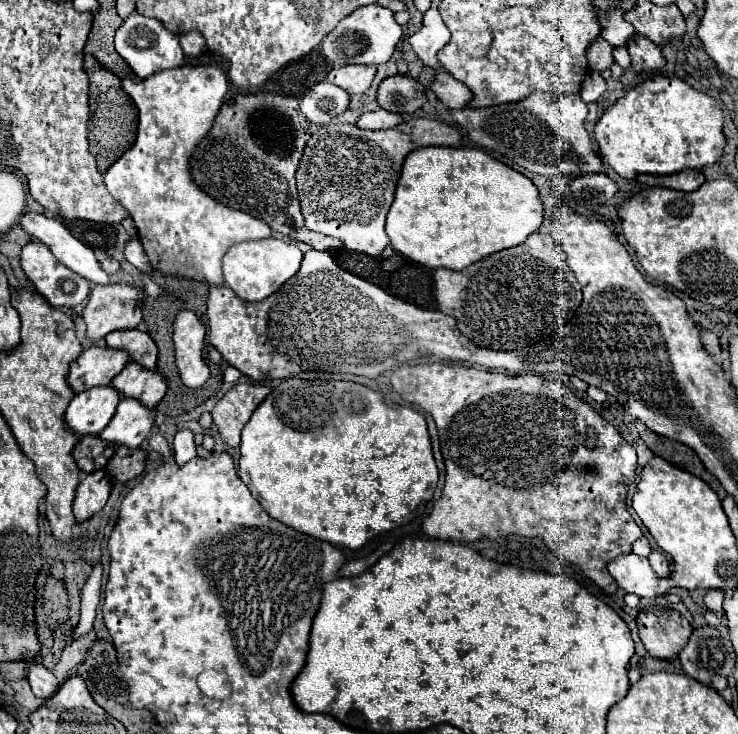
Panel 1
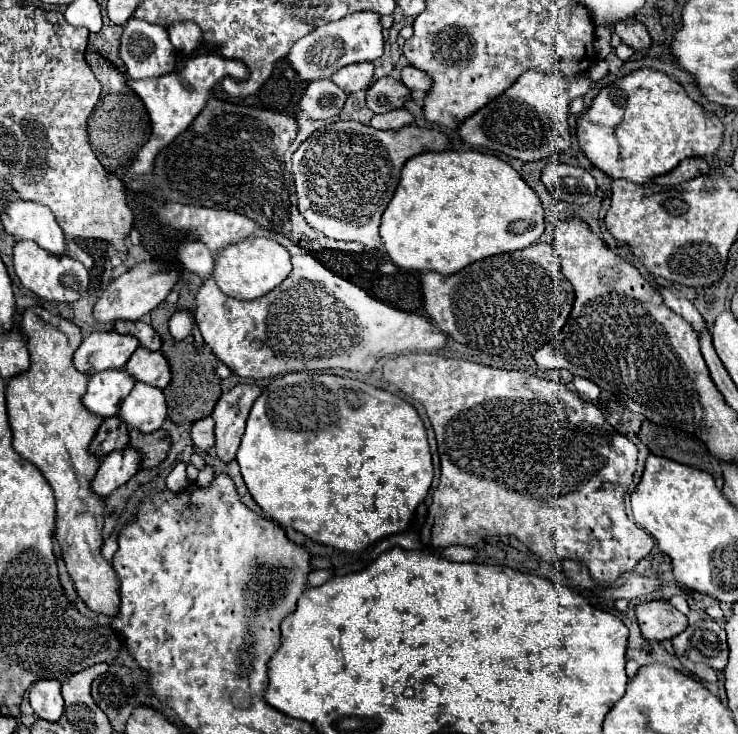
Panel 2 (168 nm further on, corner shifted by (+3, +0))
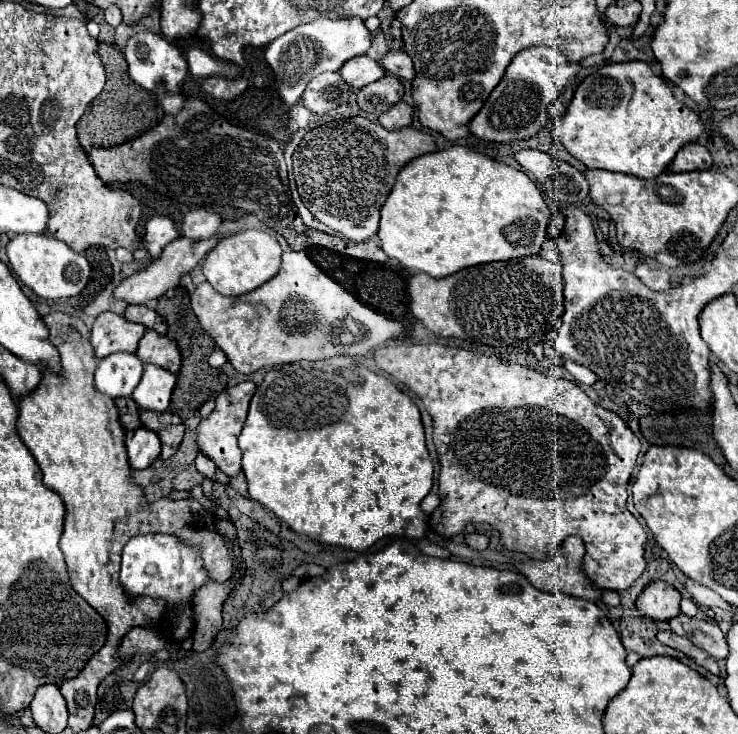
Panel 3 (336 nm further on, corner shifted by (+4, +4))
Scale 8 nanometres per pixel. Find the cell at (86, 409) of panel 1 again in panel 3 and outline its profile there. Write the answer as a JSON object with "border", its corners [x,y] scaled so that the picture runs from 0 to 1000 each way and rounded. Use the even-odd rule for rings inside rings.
{"border":[[[154,481],[152,486],[141,486],[141,492],[133,495],[127,527],[152,544],[176,541],[190,522],[192,505],[192,492],[179,481]]]}

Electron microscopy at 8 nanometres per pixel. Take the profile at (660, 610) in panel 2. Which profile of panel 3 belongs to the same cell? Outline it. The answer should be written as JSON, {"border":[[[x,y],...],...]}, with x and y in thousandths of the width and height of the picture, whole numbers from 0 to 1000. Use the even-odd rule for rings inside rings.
{"border":[[[886,792],[862,816],[862,830],[886,846],[908,846],[921,835],[921,816],[908,794]]]}

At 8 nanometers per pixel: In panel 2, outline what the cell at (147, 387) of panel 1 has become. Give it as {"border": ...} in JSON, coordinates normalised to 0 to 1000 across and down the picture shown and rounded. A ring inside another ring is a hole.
{"border":[[[188,473],[175,489],[175,495],[169,497],[169,503],[186,519],[196,519],[215,530],[224,530],[232,519],[232,503],[218,478],[202,478],[202,475]]]}

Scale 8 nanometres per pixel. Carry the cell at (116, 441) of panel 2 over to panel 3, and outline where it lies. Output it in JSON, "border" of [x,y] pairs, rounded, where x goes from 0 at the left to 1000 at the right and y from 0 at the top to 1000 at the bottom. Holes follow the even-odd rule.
{"border":[[[163,541],[157,544],[157,557],[160,557],[160,571],[171,587],[187,584],[190,571],[187,571],[187,557],[184,549],[176,541]]]}

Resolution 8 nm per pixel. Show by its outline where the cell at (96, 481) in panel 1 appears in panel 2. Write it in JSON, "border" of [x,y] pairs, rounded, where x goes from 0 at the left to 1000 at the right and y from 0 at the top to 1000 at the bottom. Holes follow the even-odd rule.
{"border":[[[180,609],[148,617],[140,623],[137,636],[126,653],[126,666],[134,674],[148,674],[153,666],[169,661],[188,642],[191,620]]]}

